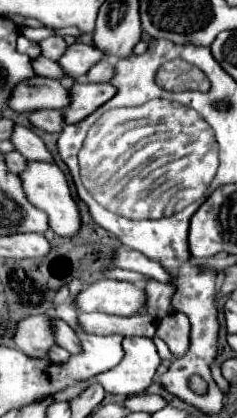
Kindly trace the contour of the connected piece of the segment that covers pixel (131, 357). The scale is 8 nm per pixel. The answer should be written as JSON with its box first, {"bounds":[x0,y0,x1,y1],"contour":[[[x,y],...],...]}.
{"bounds":[85,337,161,395],"contour":[[[125,337],[123,339],[125,357],[113,369],[95,375],[93,379],[85,381],[85,385],[99,383],[108,394],[137,395],[143,393],[161,365],[161,357],[153,339],[149,337]]]}

